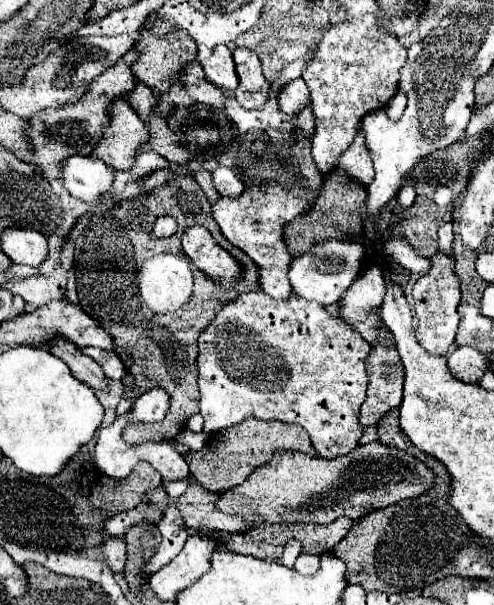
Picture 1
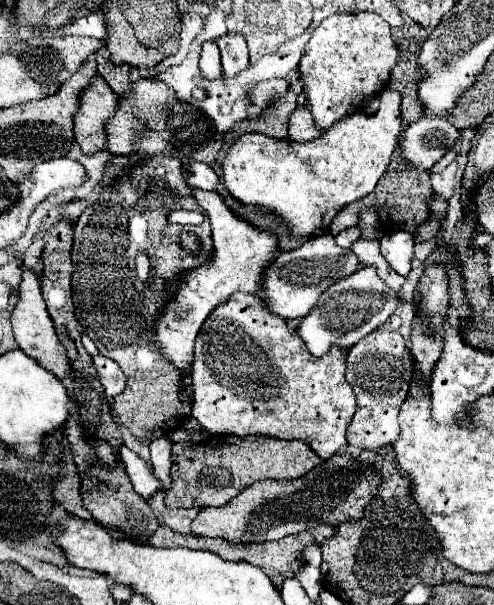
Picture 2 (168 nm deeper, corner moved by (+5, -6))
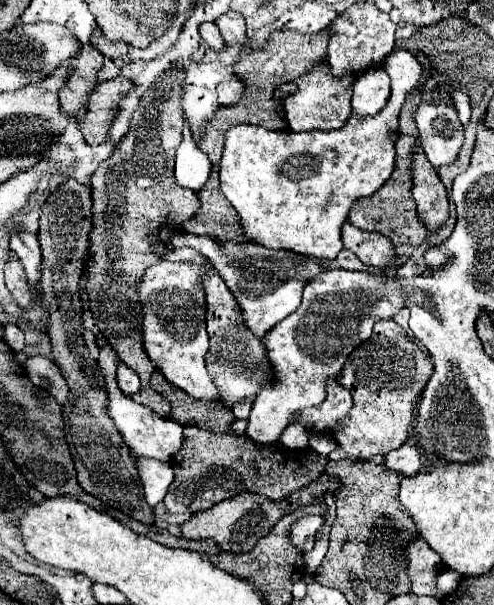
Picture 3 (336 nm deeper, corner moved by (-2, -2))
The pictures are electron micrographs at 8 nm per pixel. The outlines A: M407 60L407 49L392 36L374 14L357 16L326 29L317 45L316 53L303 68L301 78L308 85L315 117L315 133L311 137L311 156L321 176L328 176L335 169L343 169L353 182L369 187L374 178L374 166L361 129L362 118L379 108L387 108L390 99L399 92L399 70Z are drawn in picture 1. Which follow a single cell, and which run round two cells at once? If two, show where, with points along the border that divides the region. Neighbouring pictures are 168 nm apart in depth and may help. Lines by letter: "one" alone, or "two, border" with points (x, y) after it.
A: two, border (360, 128), (349, 145), (336, 159), (337, 168)

